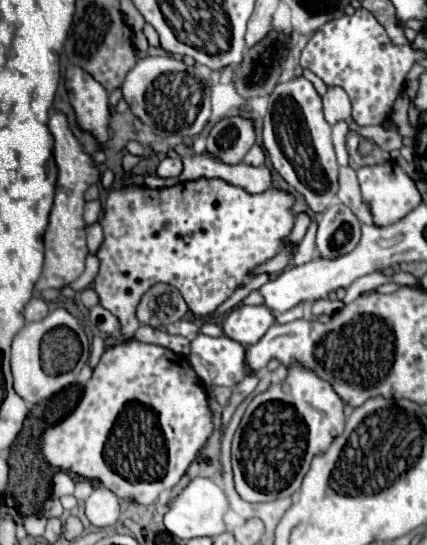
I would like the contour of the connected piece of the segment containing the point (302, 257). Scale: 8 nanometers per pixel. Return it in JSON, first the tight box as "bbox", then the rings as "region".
{"bbox":[294,225,318,265],"region":[[[310,225],[308,233],[306,233],[304,241],[300,243],[298,253],[296,253],[296,257],[294,257],[294,265],[304,265],[304,263],[308,263],[308,261],[312,261],[312,259],[318,257],[316,247],[314,247],[314,233],[316,233],[316,227]]]}

